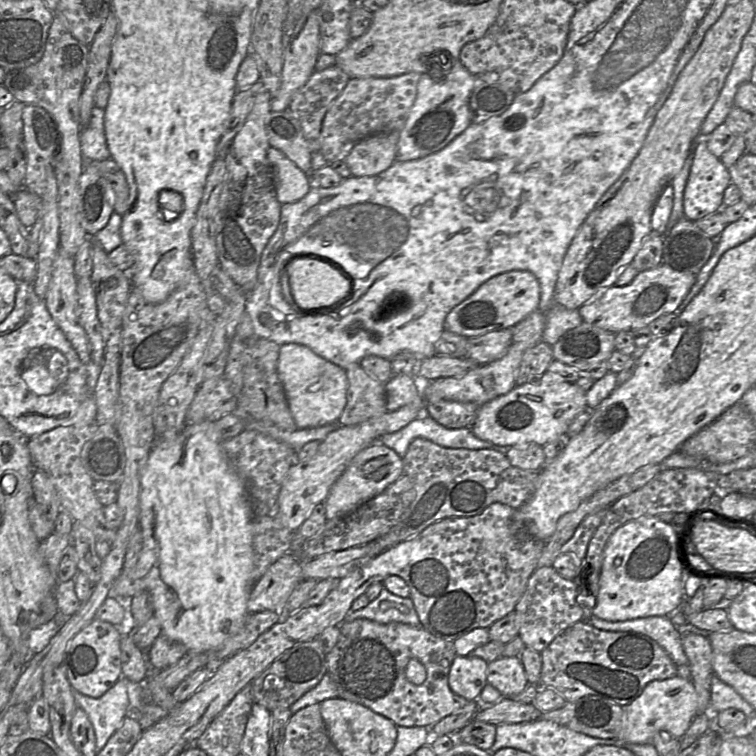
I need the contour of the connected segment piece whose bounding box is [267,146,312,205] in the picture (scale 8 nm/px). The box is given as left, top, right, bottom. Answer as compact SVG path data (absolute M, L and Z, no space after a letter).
M274 147L267 150L267 158L274 171L276 197L282 205L296 202L308 194L312 187L310 175Z

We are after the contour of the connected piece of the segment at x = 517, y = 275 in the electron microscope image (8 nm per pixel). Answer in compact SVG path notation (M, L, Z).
M512 270L491 277L446 316L444 330L474 338L488 332L512 328L539 309L540 285L536 276L523 270Z

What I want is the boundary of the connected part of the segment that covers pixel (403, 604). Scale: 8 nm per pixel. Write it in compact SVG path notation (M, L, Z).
M385 587L380 595L370 602L365 608L351 611L344 622L357 619L368 619L381 624L401 622L414 627L421 623L411 598L403 598L391 593Z

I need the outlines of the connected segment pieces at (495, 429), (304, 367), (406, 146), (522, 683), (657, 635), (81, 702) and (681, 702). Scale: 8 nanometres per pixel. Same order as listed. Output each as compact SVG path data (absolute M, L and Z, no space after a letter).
M547 370L539 378L515 386L507 394L480 406L470 429L478 438L501 447L544 446L567 432L571 421L587 405L586 392L576 383L570 383Z
M288 343L280 346L278 374L298 429L337 424L347 402L348 380L343 368L320 357L307 346Z
M455 59L447 75L440 81L432 79L428 73L421 75L414 104L409 112L404 127L398 133L397 157L398 161L411 161L433 154L454 140L470 124L469 97L473 90L476 77L472 75L460 62Z
M500 656L488 664L487 683L496 688L503 697L513 698L520 694L529 682L518 656Z
M670 615L650 616L625 621L607 621L595 616L584 619L588 624L605 631L634 632L648 636L656 641L678 665L688 665L681 635L672 623Z
M125 678L119 679L99 698L85 696L72 688L77 706L84 710L93 725L98 753L128 717L128 682Z
M676 675L672 678L654 680L648 683L634 701L622 707L624 710L623 729L621 731L621 739L616 740L623 740L623 742L633 744L648 744L652 743L653 737L660 731L670 733L676 739L682 738L693 719L697 716L698 697L692 681Z

